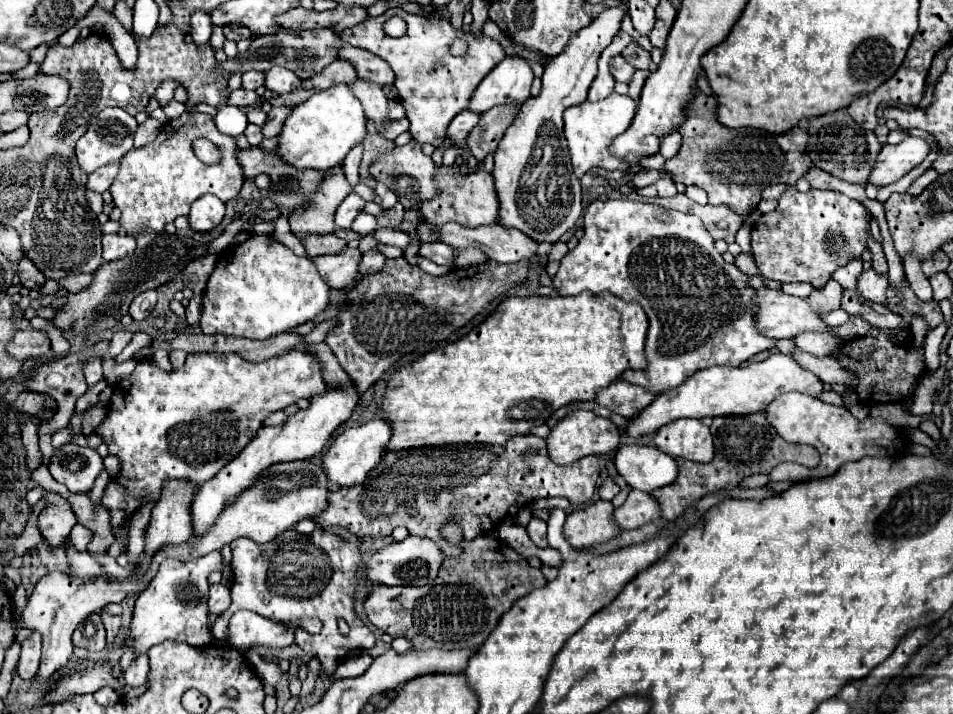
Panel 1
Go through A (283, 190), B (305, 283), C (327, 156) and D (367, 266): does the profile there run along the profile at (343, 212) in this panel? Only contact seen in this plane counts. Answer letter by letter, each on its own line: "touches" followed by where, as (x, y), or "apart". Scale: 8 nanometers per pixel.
A: apart
B: apart
C: apart
D: apart

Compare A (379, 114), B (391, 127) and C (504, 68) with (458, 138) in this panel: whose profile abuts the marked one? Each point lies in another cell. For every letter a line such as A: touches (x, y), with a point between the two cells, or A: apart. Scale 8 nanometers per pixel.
A: apart
B: apart
C: touches (474, 113)

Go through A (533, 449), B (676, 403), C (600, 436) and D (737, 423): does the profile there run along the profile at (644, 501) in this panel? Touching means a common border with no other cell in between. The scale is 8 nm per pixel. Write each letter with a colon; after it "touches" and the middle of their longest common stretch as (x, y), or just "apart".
A: apart
B: apart
C: apart
D: touches (657, 504)

